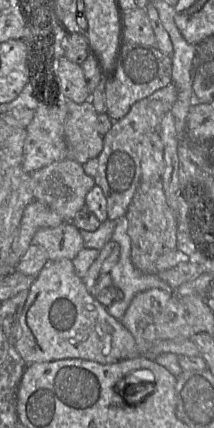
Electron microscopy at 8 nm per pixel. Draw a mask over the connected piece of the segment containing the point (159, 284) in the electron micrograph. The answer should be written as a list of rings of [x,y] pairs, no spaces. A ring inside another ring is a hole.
[[[124,217],[113,221],[119,221],[114,229],[111,240],[117,242],[120,246],[120,259],[110,274],[104,275],[96,283],[92,290],[90,290],[90,294],[96,297],[103,289],[115,286],[122,293],[122,297],[126,299],[126,302],[131,302],[137,293],[153,288],[172,292],[173,289],[156,274],[143,273],[133,265],[127,219]]]

